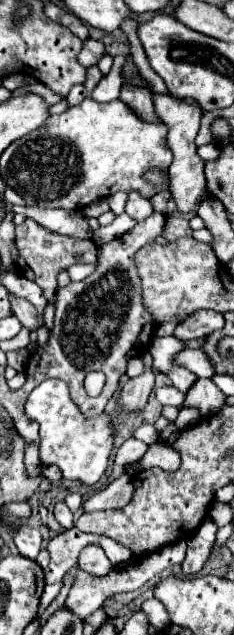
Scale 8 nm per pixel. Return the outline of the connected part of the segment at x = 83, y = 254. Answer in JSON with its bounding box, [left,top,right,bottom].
[16,219,96,303]

